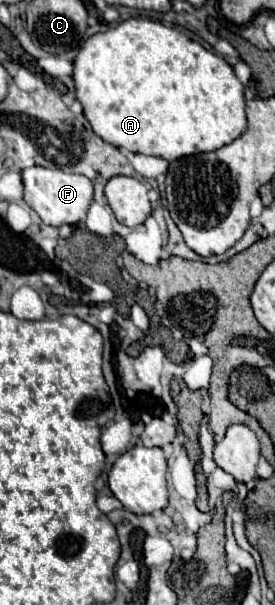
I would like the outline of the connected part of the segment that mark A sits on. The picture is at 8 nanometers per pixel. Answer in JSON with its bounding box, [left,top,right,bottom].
[74,18,246,160]

